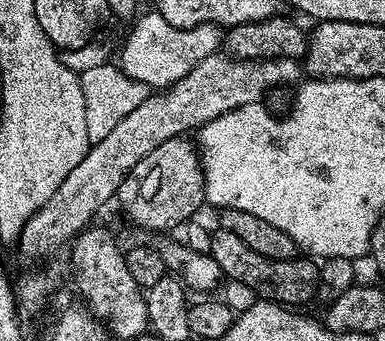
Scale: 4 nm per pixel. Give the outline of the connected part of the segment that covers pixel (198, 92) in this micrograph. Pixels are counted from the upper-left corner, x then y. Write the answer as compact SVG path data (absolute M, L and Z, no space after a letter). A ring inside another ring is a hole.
M225 52L207 56L207 60L183 76L173 86L150 93L119 124L106 131L103 140L92 143L86 156L68 175L47 204L37 211L22 230L18 249L20 252L37 252L56 246L65 246L73 237L86 229L91 219L109 200L116 197L118 189L131 168L135 168L147 152L155 152L163 140L188 135L188 130L200 131L211 120L224 118L227 112L255 104L264 94L280 86L296 87L303 78L303 66L296 58L239 59Z

